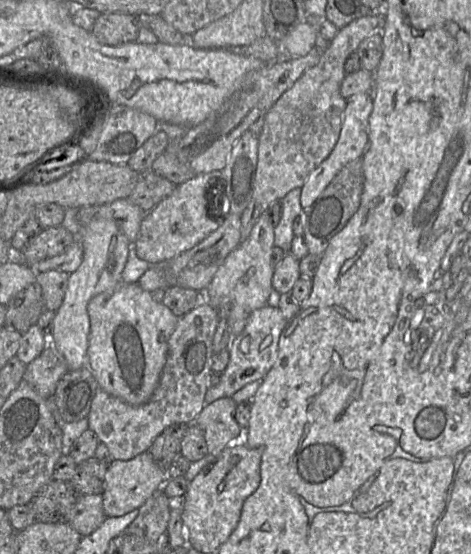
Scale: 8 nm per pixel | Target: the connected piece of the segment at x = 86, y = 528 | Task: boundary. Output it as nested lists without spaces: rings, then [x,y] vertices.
[[[101,494],[79,496],[67,523],[82,537],[93,533],[106,519]]]

